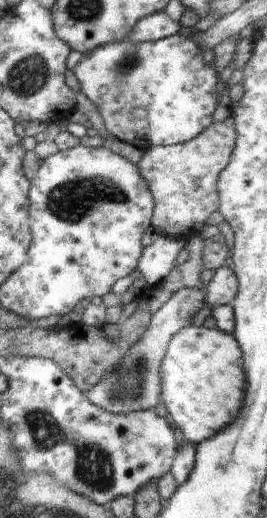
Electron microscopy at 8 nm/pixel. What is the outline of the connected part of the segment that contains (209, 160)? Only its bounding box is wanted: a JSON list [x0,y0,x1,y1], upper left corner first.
[136,116,236,240]

